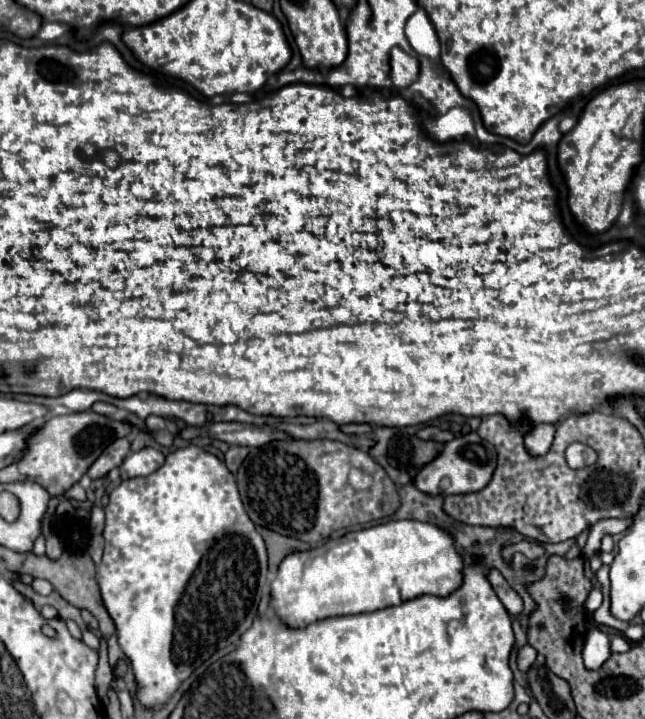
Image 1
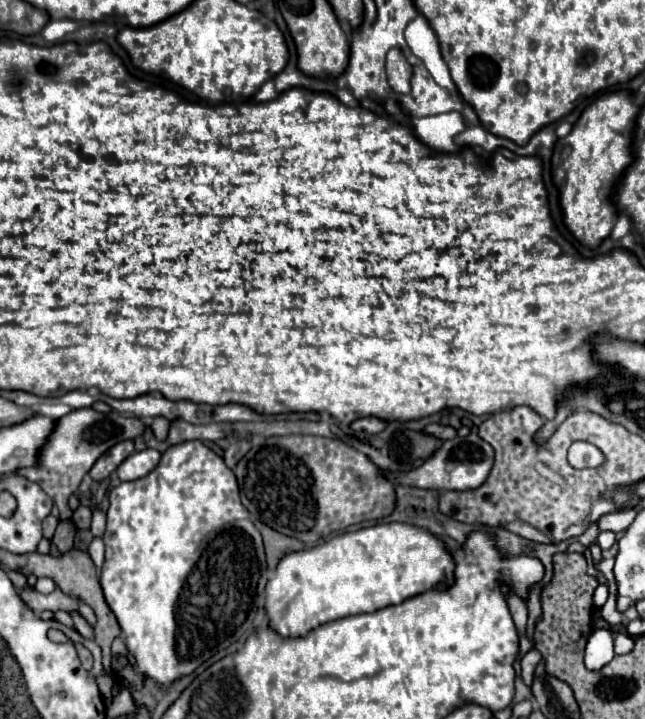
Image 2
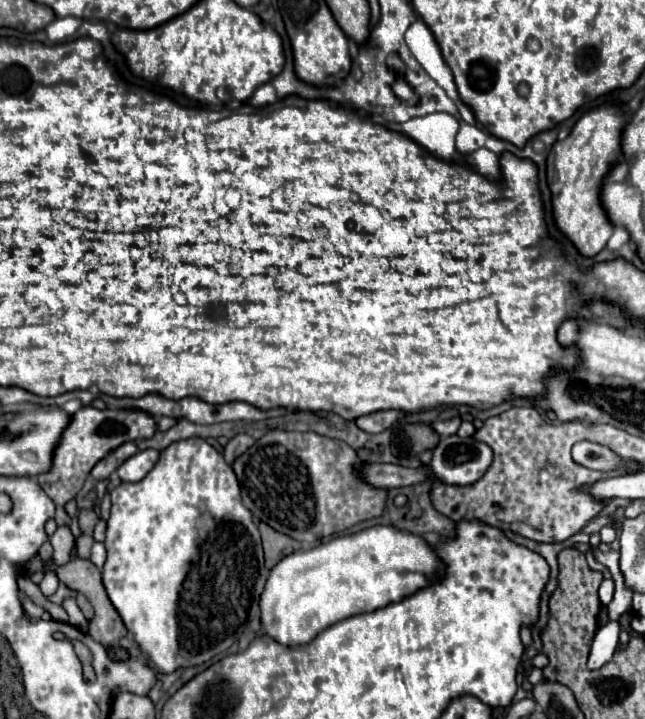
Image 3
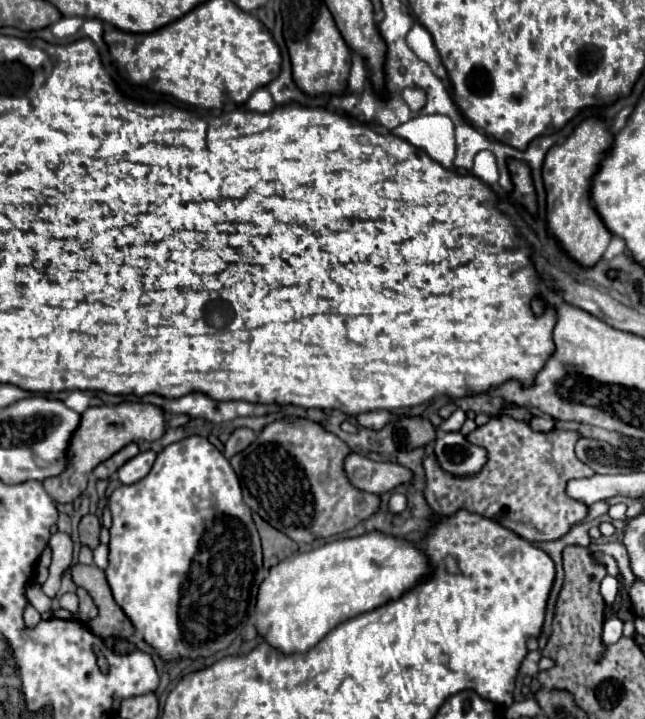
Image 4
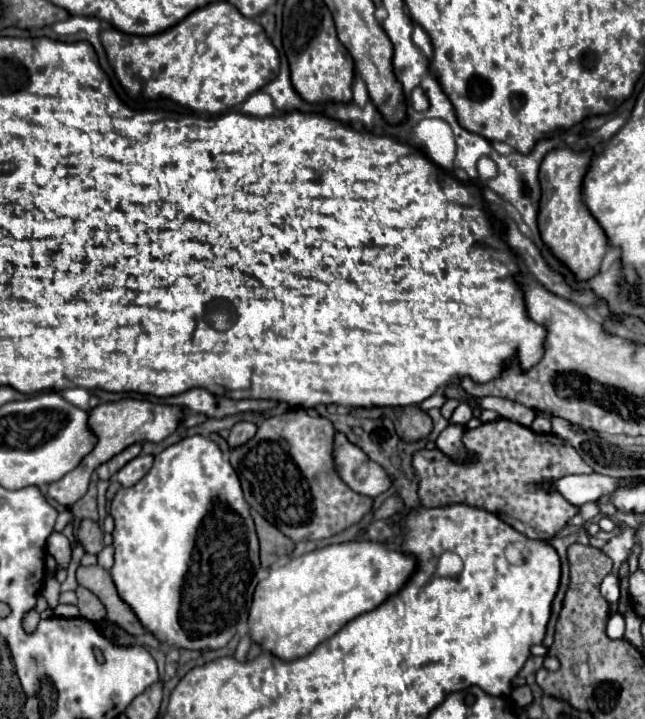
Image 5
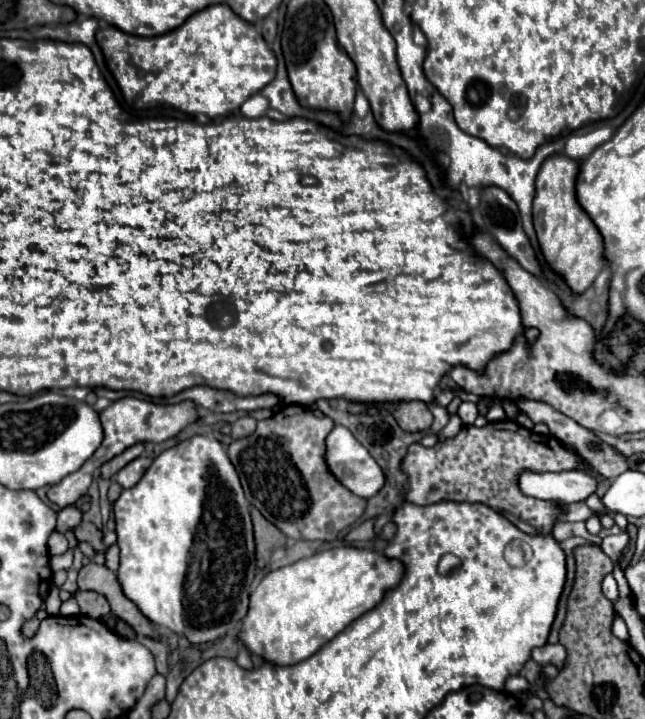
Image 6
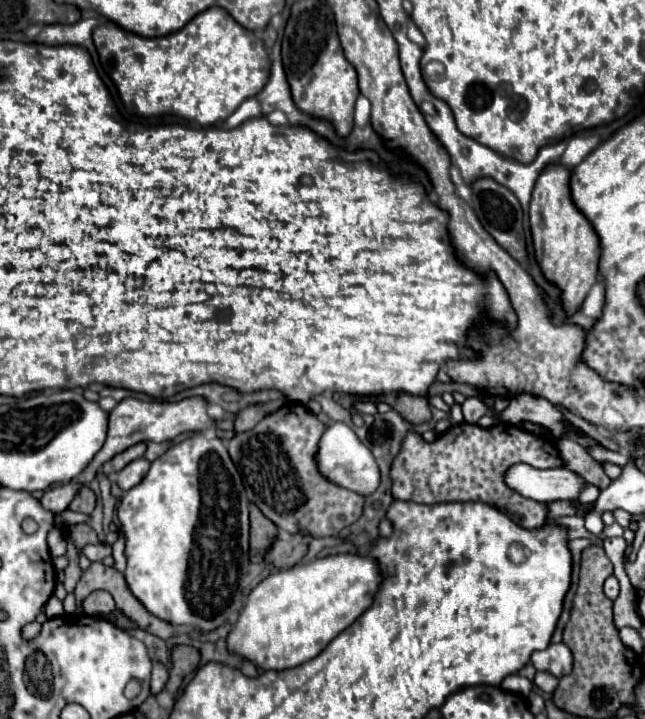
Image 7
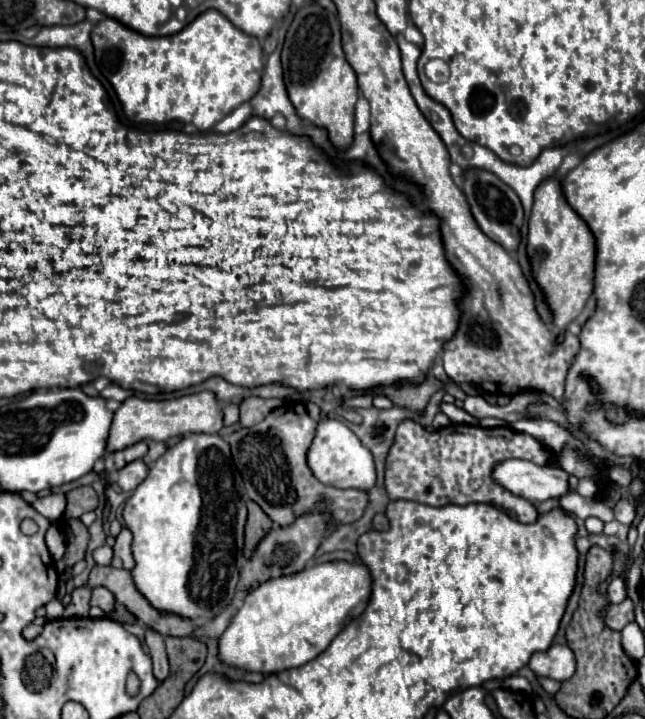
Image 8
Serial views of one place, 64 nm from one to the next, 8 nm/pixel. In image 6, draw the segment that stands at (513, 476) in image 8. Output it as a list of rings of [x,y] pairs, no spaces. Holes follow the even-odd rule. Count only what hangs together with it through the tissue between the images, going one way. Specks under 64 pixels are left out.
[[[524,470],[518,476],[518,486],[526,496],[570,504],[582,502],[592,492],[596,492],[596,478],[592,478],[582,470],[568,470],[568,472]]]

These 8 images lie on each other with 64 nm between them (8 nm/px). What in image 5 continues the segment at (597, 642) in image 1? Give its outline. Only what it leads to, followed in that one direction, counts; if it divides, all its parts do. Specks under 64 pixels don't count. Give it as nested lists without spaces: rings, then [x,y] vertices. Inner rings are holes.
[[[616,612],[616,614],[610,616],[606,634],[608,634],[610,638],[624,638],[624,616],[622,616],[622,614]]]

